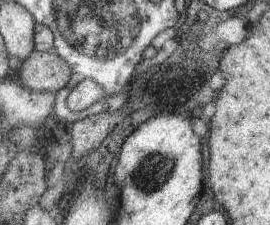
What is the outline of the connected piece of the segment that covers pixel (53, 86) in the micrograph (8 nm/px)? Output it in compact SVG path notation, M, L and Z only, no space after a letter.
M36 52L22 68L22 84L36 92L58 94L72 76L74 68L58 52Z

